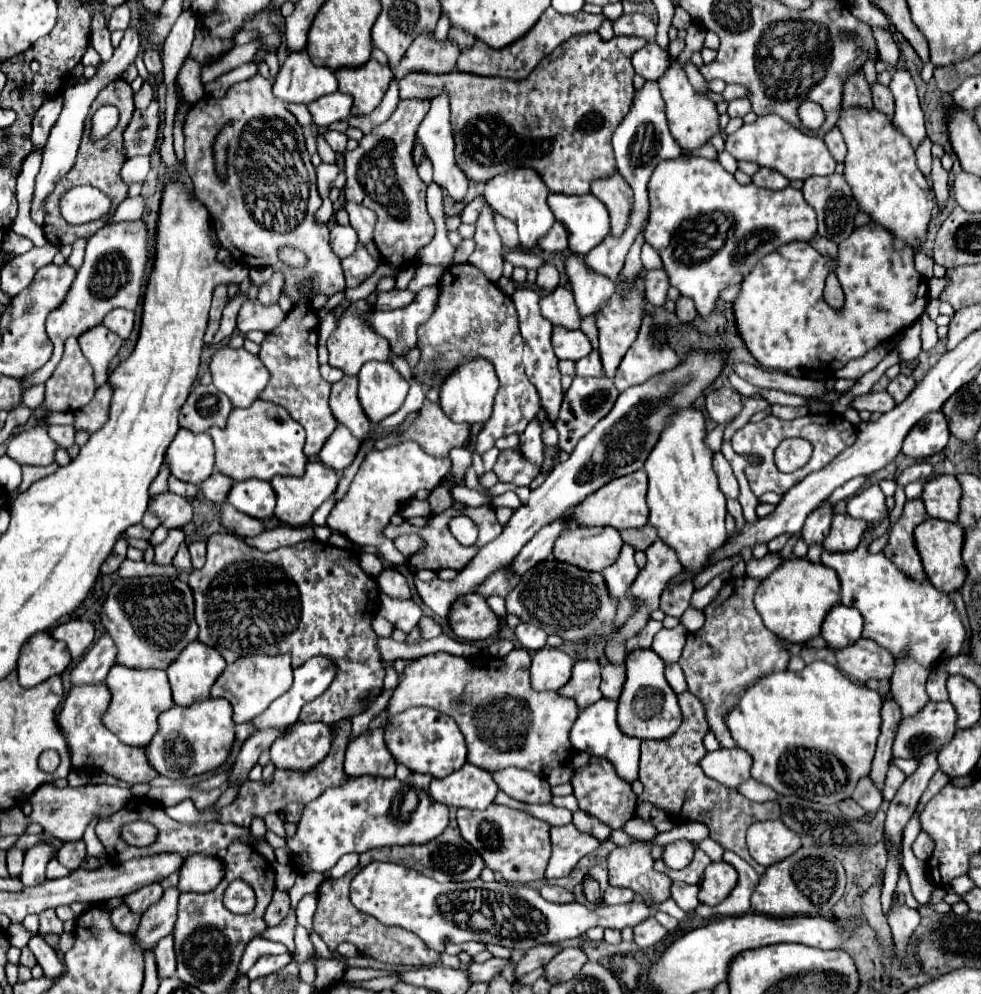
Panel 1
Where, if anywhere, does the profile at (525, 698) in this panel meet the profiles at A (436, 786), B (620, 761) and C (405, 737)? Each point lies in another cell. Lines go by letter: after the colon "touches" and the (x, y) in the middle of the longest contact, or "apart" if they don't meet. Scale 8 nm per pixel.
A: touches (480, 767)
B: touches (571, 730)
C: touches (440, 712)

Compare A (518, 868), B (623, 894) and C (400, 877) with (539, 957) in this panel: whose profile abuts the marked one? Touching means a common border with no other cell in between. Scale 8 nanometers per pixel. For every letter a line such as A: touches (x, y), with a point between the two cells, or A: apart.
A: apart
B: apart
C: touches (539, 945)

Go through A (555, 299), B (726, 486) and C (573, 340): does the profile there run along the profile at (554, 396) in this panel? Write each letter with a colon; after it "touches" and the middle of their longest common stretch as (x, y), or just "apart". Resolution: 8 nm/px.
A: touches (543, 314)
B: apart
C: touches (551, 344)

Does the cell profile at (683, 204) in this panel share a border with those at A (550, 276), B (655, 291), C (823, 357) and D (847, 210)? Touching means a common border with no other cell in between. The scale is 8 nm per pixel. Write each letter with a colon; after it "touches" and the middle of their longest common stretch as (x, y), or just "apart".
A: apart
B: touches (666, 275)
C: touches (772, 251)
D: touches (812, 208)

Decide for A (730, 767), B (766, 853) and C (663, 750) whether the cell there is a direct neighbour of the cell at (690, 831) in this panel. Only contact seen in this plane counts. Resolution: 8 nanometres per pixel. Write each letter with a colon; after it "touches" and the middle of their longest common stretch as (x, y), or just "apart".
A: apart
B: apart
C: touches (695, 822)

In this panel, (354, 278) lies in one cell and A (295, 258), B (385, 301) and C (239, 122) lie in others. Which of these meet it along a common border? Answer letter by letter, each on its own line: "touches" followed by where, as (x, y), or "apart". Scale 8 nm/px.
A: apart
B: apart
C: touches (344, 273)

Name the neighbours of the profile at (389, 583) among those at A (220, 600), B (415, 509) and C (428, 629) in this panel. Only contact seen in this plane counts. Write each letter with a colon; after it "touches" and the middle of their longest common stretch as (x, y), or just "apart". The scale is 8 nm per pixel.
A: touches (377, 585)
B: apart
C: apart

